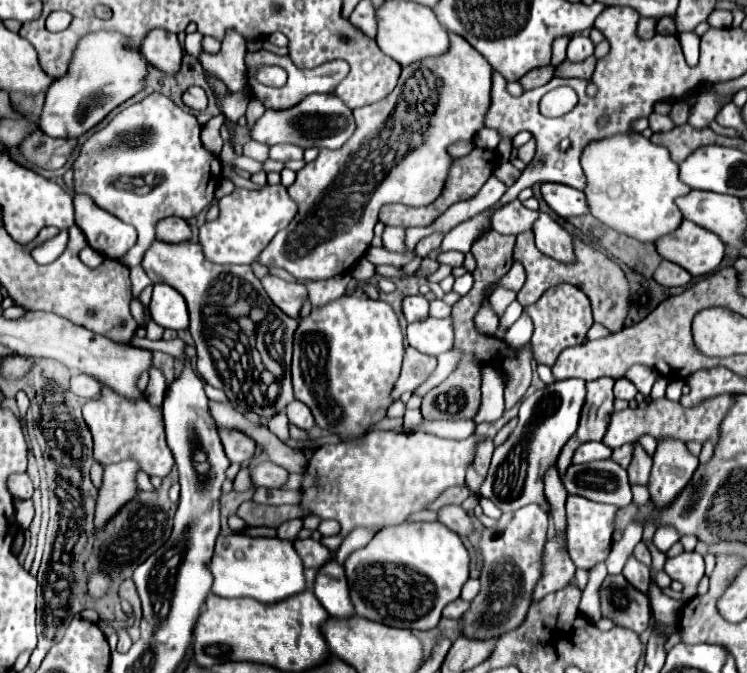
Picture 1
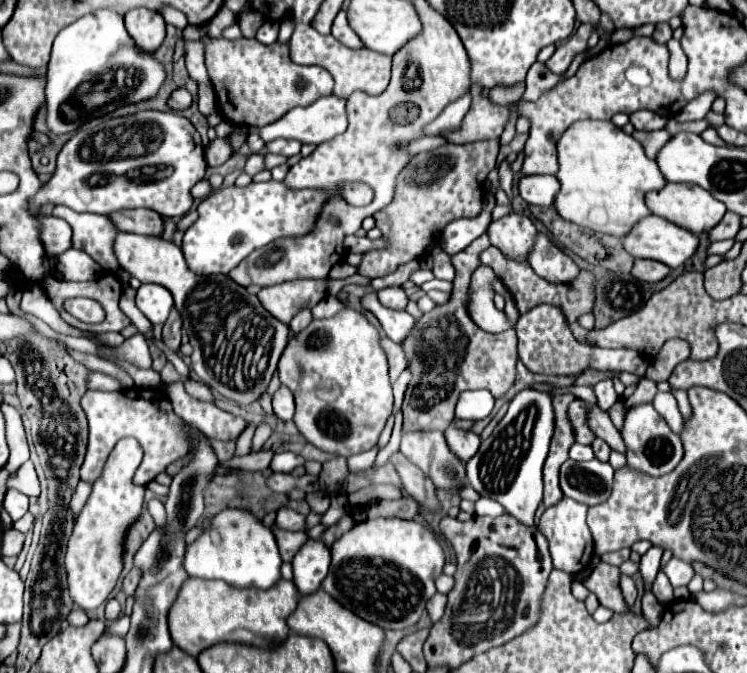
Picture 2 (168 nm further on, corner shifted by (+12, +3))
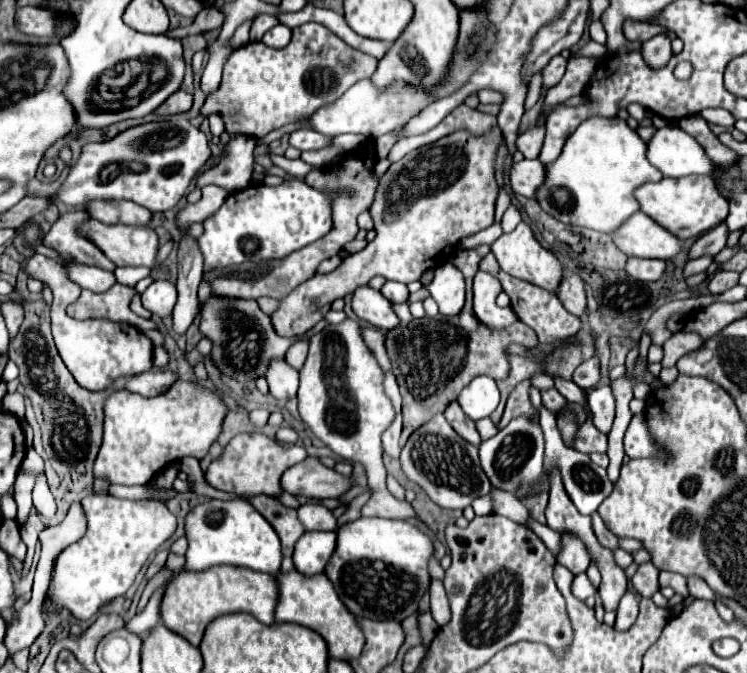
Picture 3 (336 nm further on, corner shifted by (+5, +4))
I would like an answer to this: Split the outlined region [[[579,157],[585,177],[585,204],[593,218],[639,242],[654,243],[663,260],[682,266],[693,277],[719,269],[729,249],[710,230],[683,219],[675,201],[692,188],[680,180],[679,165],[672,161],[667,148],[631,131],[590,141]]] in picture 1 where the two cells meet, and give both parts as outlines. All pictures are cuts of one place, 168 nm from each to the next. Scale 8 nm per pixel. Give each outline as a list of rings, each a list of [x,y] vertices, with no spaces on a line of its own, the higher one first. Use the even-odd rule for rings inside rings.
[[[642,133],[616,134],[602,140],[590,141],[583,148],[580,165],[584,172],[585,204],[589,214],[607,228],[613,228],[630,238],[643,243],[654,243],[660,236],[670,233],[681,224],[683,215],[678,210],[675,201],[679,196],[689,194],[692,188],[684,184],[679,177],[679,165],[672,161],[669,151],[664,146],[657,146]]]
[[[685,219],[681,220],[676,230],[655,240],[654,247],[663,260],[682,266],[693,277],[710,275],[719,269],[722,259],[729,250],[716,234]]]

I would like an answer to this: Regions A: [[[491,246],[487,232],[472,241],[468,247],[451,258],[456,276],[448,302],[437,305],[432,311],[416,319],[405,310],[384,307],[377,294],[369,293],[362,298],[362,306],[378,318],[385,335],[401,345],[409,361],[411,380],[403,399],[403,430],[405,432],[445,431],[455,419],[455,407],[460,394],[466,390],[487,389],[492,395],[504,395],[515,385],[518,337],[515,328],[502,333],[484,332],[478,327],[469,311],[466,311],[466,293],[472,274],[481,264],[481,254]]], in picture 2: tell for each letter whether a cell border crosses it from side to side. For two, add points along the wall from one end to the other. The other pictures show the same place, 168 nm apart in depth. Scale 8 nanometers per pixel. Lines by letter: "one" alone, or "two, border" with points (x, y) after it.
A: two, border (417, 320), (409, 334), (400, 344)

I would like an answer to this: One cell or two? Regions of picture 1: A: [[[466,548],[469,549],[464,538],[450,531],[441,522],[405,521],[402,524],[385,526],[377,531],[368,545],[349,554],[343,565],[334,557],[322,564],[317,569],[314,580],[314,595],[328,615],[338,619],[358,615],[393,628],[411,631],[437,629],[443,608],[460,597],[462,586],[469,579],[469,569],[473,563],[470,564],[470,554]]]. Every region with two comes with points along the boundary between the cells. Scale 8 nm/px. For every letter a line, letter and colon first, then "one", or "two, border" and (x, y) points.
A: two, border (343, 565), (349, 600), (355, 614)

